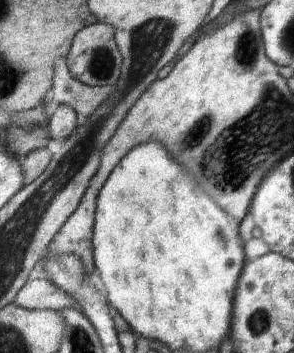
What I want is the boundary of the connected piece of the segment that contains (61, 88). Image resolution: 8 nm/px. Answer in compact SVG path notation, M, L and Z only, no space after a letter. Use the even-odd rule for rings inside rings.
M61 57L56 61L56 65L54 65L54 81L52 85L52 89L48 93L47 101L42 101L40 105L44 105L46 103L46 111L51 113L53 110L56 110L58 106L64 104L69 105L78 115L82 115L82 117L87 118L90 117L98 108L99 105L110 96L115 90L114 86L89 86L83 84L81 81L78 81L69 70L67 66L67 58Z

